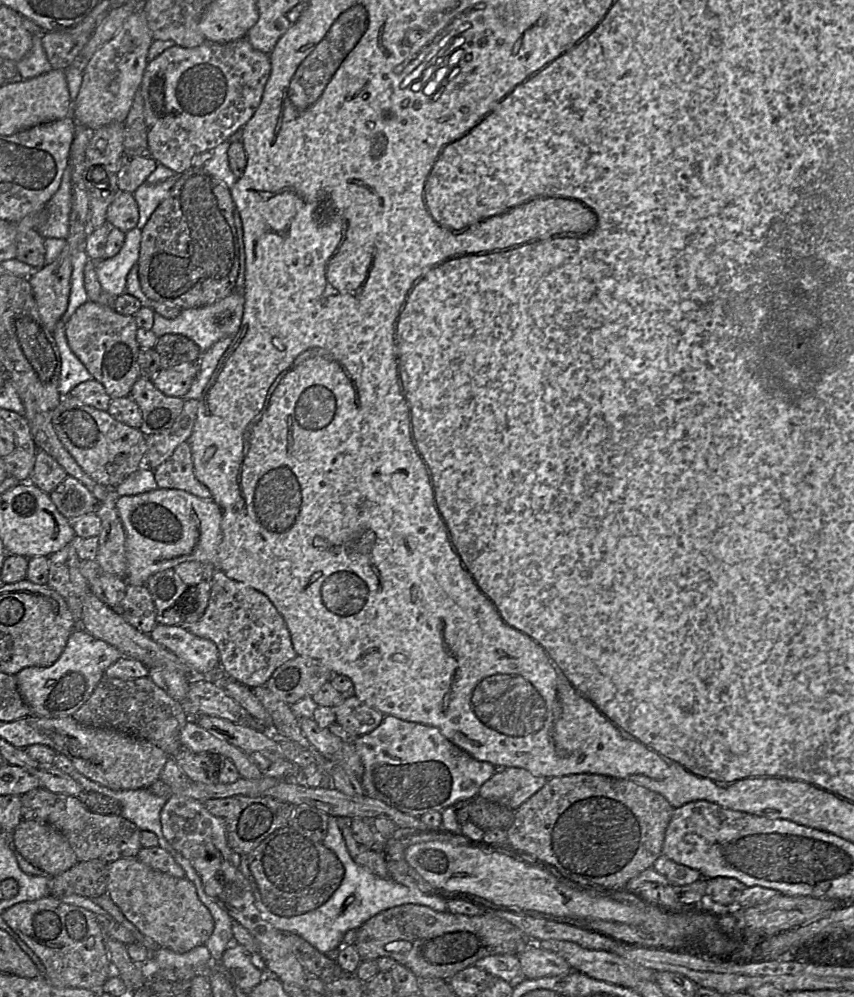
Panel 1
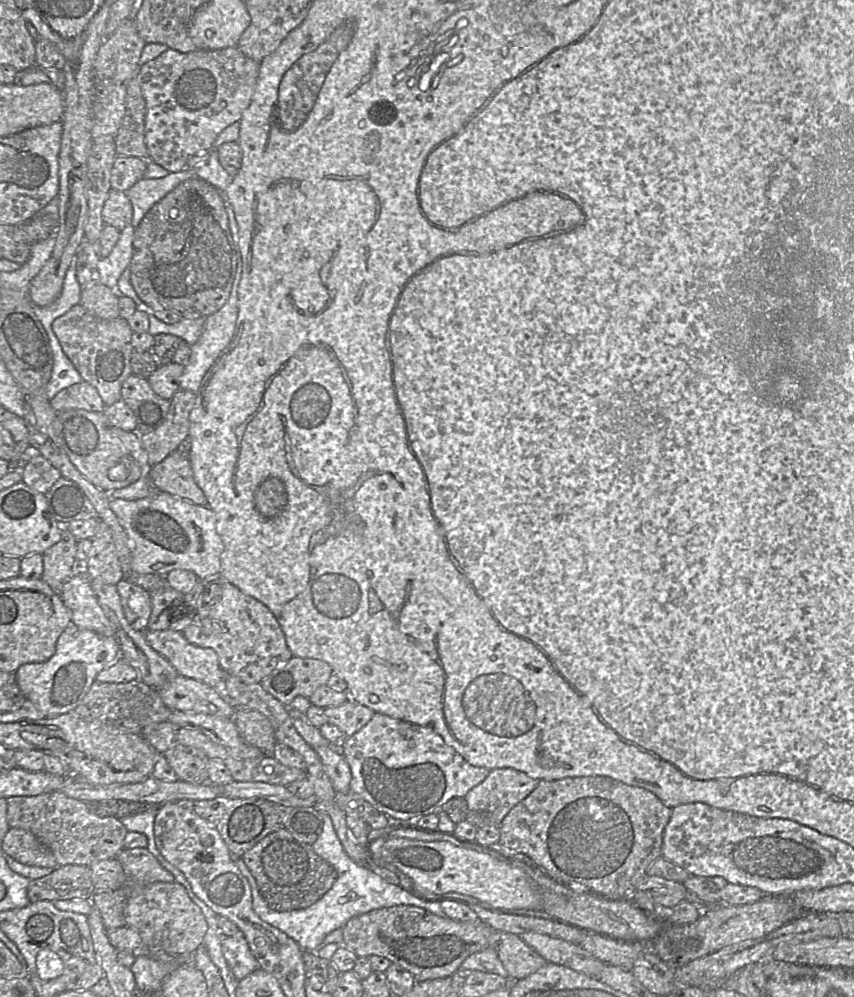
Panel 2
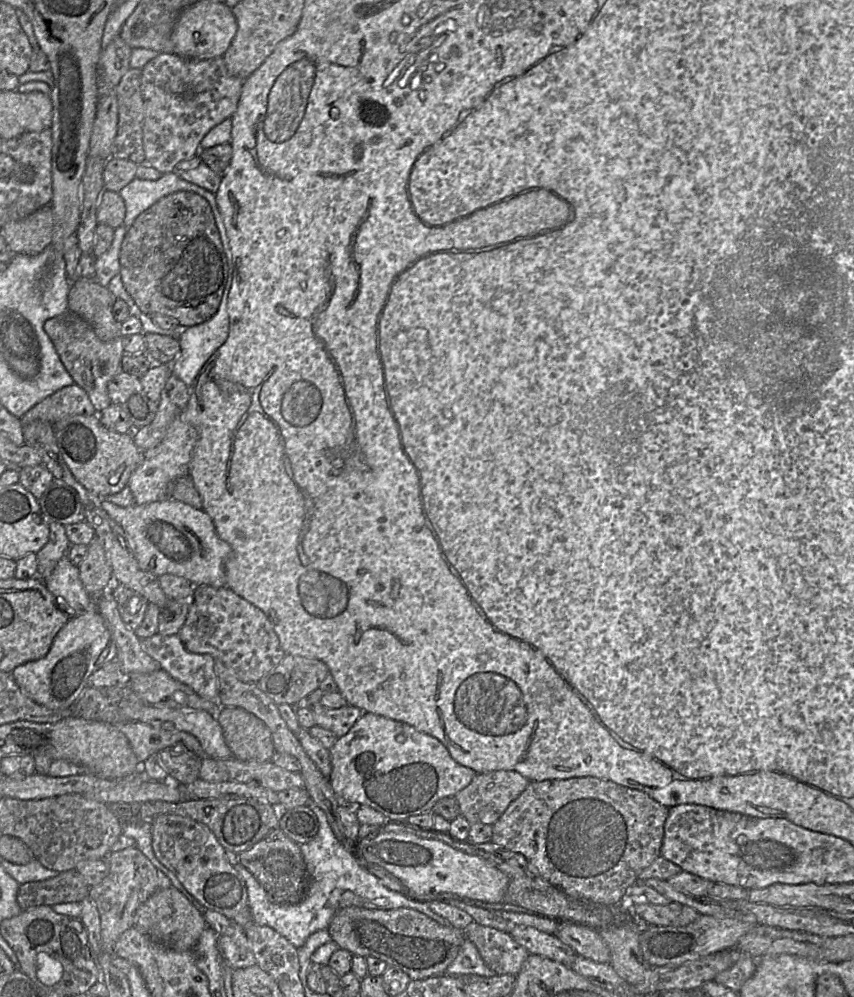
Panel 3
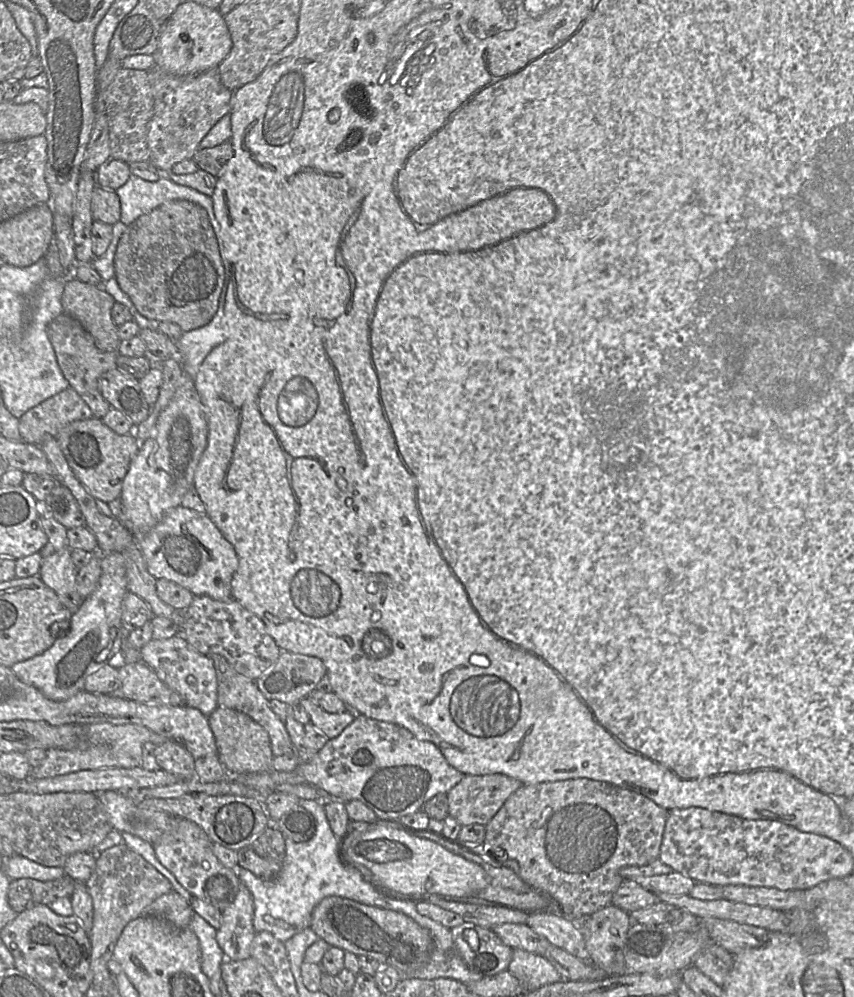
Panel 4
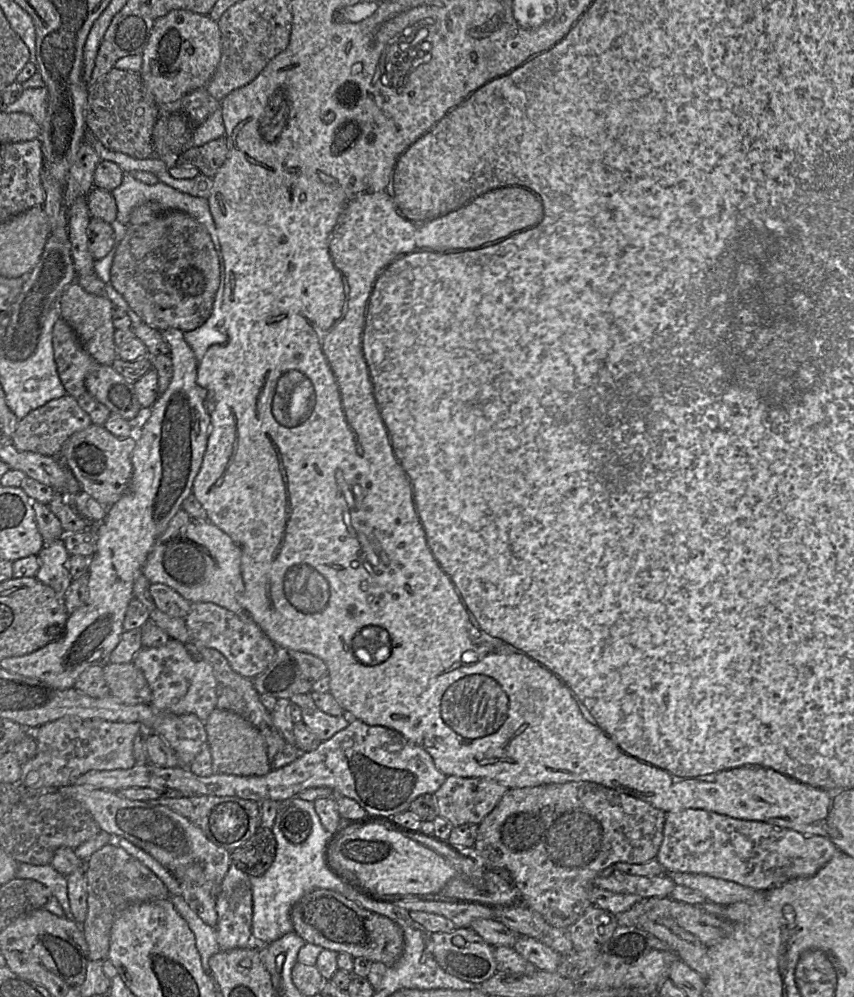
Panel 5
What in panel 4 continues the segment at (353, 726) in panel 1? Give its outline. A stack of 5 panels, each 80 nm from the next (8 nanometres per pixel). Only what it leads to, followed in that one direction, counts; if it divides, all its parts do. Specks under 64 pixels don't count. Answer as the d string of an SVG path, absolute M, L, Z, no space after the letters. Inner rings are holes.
M308 697L301 699L299 705L309 715L310 723L321 730L328 739L333 739L340 735L356 718L356 714L348 709L342 713L326 712Z

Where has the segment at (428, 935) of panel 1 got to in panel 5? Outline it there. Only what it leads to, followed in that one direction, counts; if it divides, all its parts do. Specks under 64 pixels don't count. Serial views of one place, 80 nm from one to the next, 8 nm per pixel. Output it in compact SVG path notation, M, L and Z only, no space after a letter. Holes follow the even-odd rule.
M315 889L303 895L293 906L290 912L293 931L306 942L319 945L324 949L346 952L353 958L364 957L372 962L382 962L387 966L394 965L403 954L403 931L390 918L367 910L342 894L329 889Z

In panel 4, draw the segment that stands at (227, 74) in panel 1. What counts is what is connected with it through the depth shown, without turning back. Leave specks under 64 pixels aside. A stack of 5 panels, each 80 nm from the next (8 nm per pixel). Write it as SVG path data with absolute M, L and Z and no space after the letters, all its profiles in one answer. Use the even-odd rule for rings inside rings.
M153 66L148 73L154 97L154 114L149 123L147 132L147 146L149 162L159 172L169 172L172 167L184 160L192 159L195 152L200 149L200 142L211 128L231 110L231 98L235 91L227 89L220 80L217 68L190 76L174 76Z

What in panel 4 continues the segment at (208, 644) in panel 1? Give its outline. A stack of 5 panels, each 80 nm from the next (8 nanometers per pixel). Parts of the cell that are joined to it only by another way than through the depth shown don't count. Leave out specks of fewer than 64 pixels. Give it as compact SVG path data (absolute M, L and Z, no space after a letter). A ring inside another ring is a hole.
M182 633L168 639L150 639L140 649L141 662L149 666L157 677L181 697L181 704L196 708L209 716L217 704L217 676L212 659L192 649Z

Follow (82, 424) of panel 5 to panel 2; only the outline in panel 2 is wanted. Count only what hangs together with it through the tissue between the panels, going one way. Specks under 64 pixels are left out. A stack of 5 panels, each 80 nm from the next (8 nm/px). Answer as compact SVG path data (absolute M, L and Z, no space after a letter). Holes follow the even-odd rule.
M81 382L58 392L50 404L57 412L82 409L89 412L103 412L105 405L98 391L89 383Z

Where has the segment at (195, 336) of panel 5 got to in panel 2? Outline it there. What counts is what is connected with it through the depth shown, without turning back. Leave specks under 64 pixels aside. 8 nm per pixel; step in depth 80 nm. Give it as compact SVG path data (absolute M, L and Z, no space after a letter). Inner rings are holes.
M239 257L239 262L237 262L237 271L235 278L233 280L232 289L228 300L222 306L220 310L216 313L206 317L204 323L203 331L198 341L190 345L191 355L189 361L184 368L184 371L179 378L179 386L182 390L188 390L196 394L198 391L201 381L211 367L218 355L226 348L230 343L236 328L236 322L238 317L238 288L242 276L242 263L241 257Z

